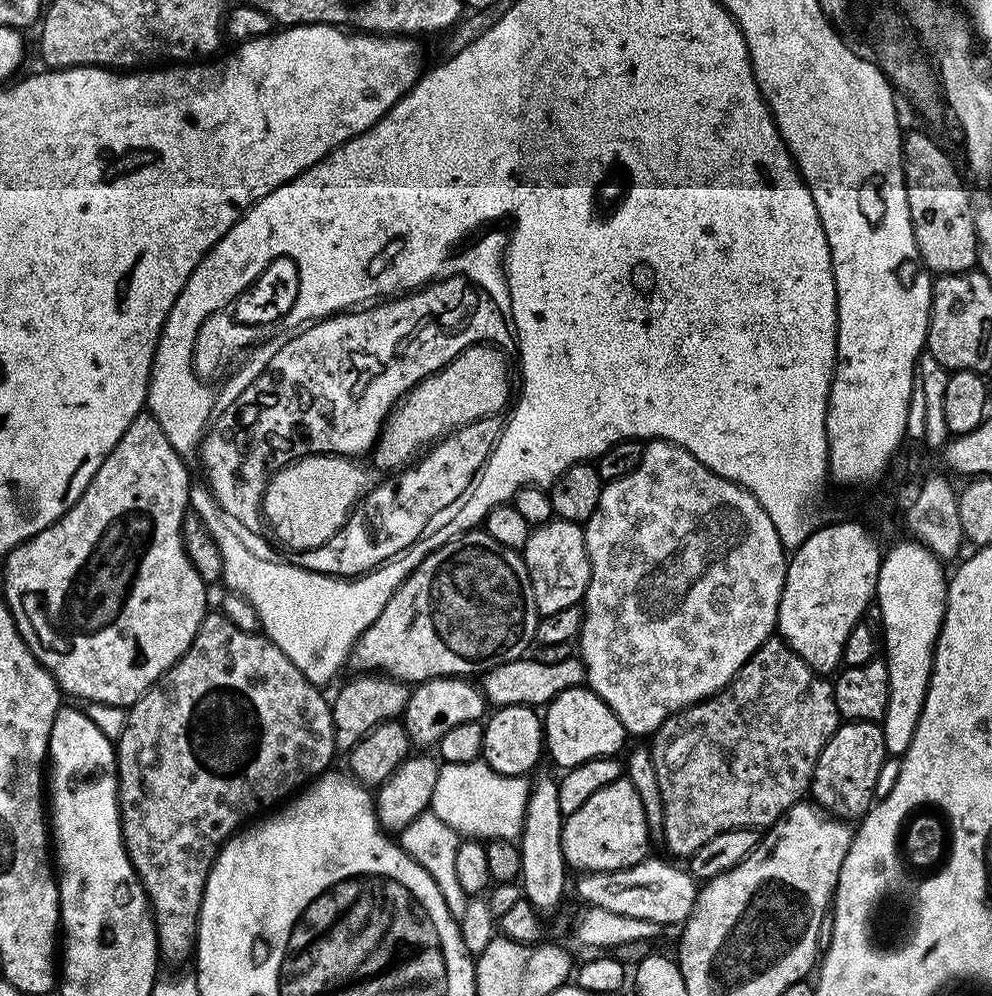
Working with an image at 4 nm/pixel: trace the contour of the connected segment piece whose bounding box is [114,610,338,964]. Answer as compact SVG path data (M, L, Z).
M212 610L205 615L204 621L200 624L200 633L194 638L184 657L177 660L173 668L168 669L144 695L136 699L135 704L127 709L128 721L114 744L116 777L120 783L120 833L124 839L126 854L152 906L160 956L168 959L170 963L180 964L187 956L189 959L193 955L196 946L196 923L200 920L206 878L216 860L217 852L228 837L233 835L245 821L257 815L255 812L259 810L260 803L279 805L333 767L332 759L338 756L338 749L334 742L332 706L329 697L327 695L324 697L320 691L321 689L311 684L302 674L302 670L298 670L298 666L294 666L294 662L290 662L290 658L286 658L286 654L278 650L278 646L267 636L260 632L238 630L238 626L230 622L230 618L226 618L218 610Z

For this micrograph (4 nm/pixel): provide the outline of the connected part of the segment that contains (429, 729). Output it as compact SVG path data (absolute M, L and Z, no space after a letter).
M442 676L439 680L426 680L411 689L402 723L417 749L431 749L428 748L431 744L432 747L439 745L446 730L454 730L454 726L462 726L462 722L480 720L485 715L486 701L483 691L477 685L475 688L472 682L468 678Z

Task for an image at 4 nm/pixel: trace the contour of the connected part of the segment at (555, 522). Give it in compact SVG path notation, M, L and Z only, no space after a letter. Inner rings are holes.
M553 518L546 524L533 527L528 533L528 541L522 549L522 555L530 586L534 590L536 611L541 617L558 614L558 610L575 608L583 601L590 586L592 571L581 525Z

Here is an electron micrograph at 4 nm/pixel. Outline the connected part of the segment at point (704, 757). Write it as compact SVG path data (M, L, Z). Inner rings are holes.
M782 638L767 640L762 647L749 658L738 670L736 677L720 692L715 692L707 700L691 704L689 708L681 708L679 712L669 716L668 721L651 737L650 751L654 758L654 770L658 770L658 790L662 790L662 810L664 811L664 844L676 856L690 858L698 846L710 842L714 834L722 834L735 828L767 829L796 804L805 799L812 787L812 775L818 762L818 754L830 742L834 730L840 727L842 717L834 702L832 693L833 681L816 672L805 662L796 651Z

